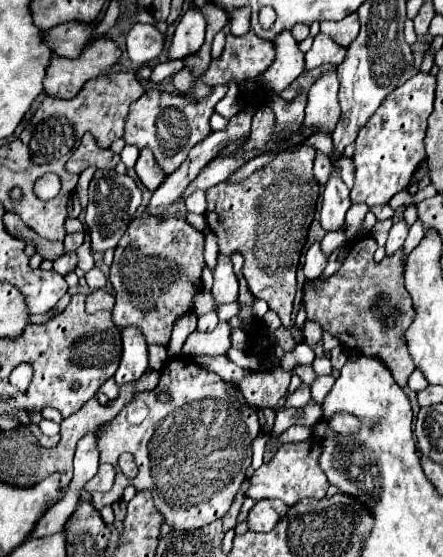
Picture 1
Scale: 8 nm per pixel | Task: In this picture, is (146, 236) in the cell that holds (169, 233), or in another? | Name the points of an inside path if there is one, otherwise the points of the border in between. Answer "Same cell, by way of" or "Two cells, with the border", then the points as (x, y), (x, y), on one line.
Same cell, by way of (158, 247)

